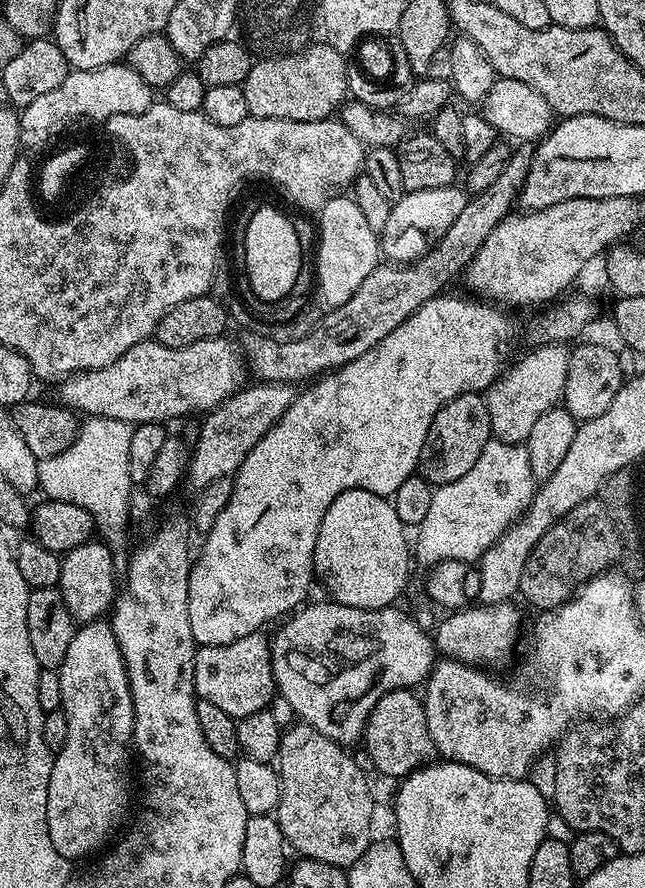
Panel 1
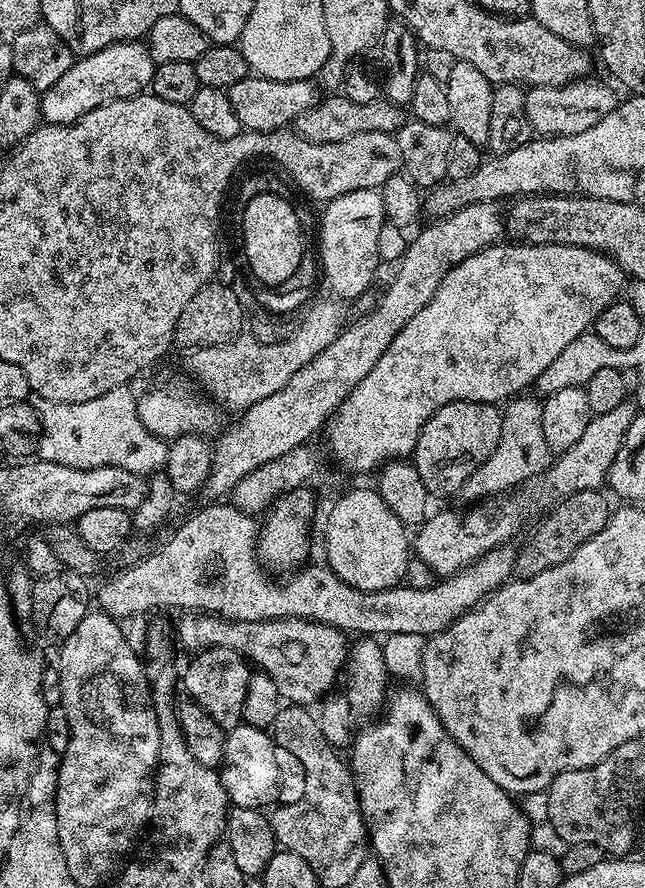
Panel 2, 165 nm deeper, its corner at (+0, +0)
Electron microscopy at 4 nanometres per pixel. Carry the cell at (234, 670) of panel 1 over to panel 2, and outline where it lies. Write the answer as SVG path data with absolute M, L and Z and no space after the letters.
M205 648L189 660L192 661L189 662L188 669L185 672L183 669L182 672L183 691L194 702L198 702L198 706L202 706L202 710L206 710L206 714L218 722L218 726L226 730L236 727L244 714L246 686L253 673L249 661L239 652L225 648Z

